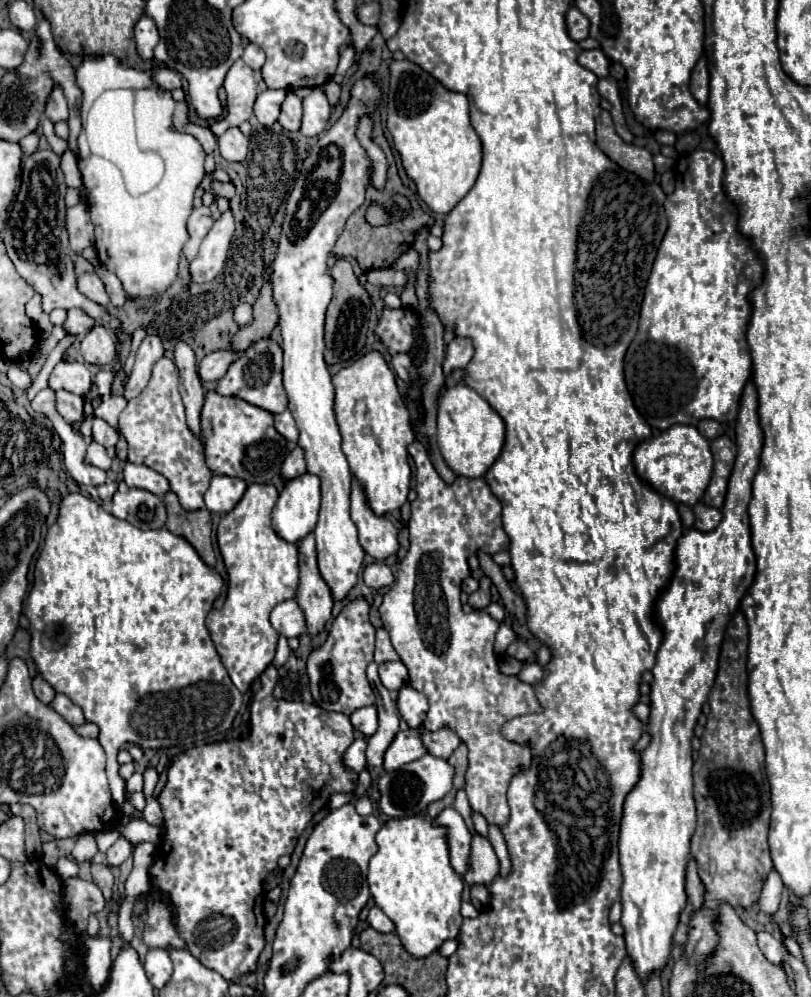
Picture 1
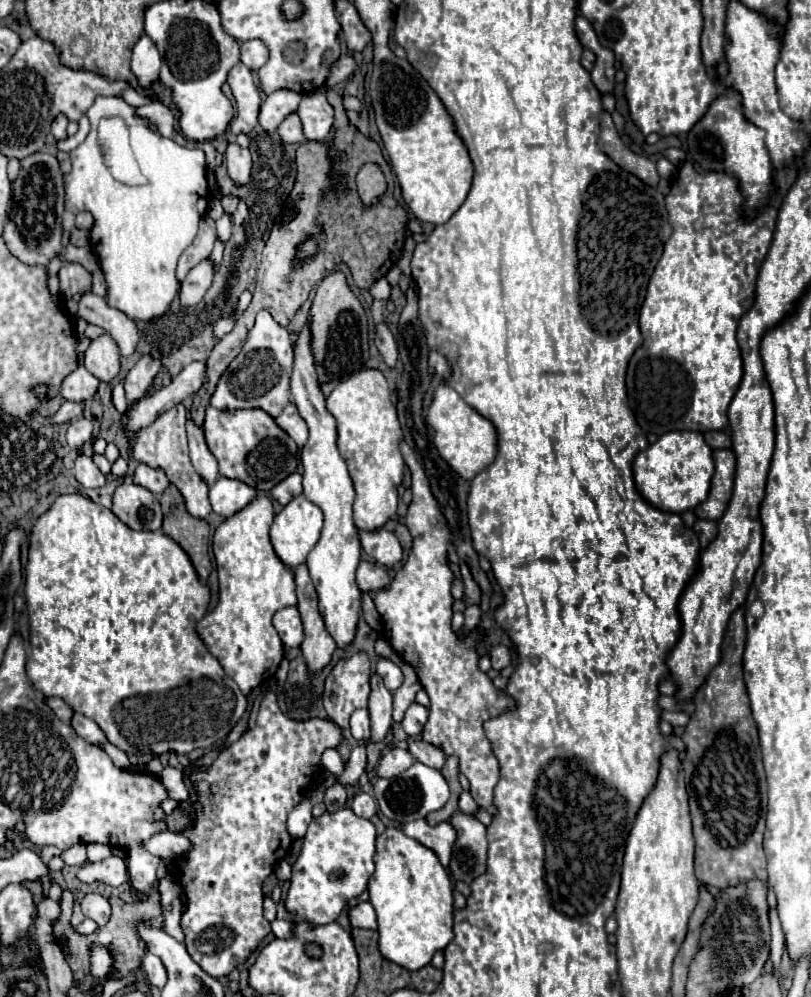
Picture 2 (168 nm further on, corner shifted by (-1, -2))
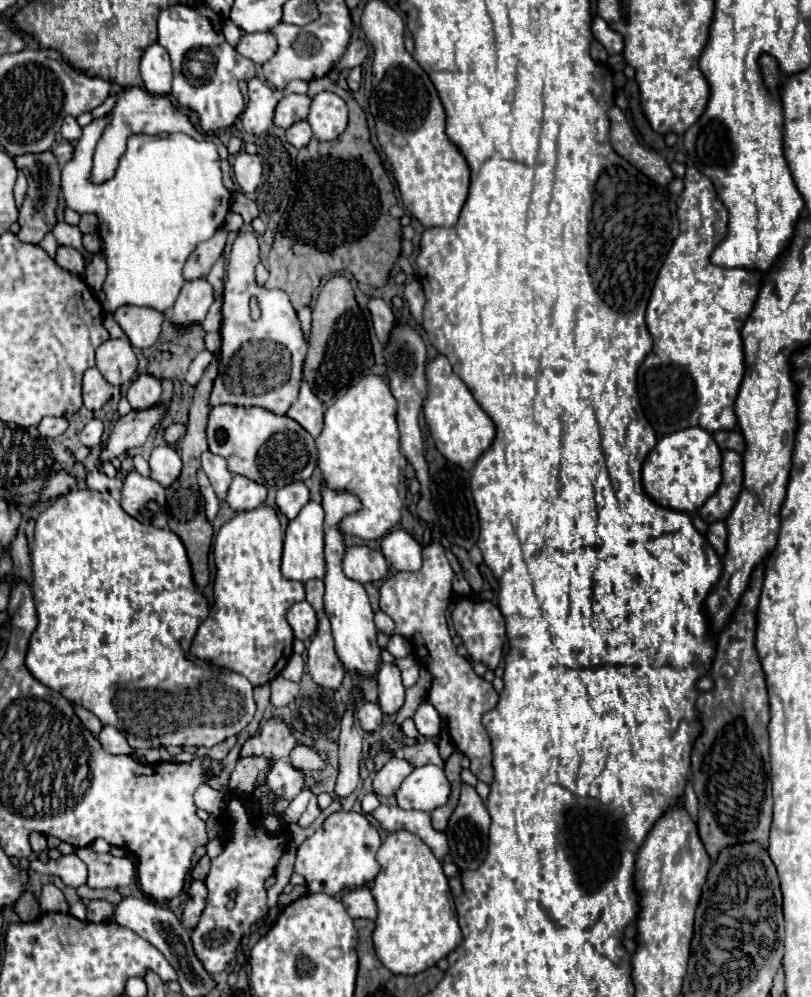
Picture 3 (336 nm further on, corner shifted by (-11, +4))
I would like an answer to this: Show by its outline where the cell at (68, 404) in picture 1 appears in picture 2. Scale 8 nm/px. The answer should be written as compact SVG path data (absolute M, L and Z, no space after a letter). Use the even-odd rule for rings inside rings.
M85 418L73 420L67 430L67 444L73 448L79 448L83 442L91 440L91 434L93 434L93 424L89 420Z

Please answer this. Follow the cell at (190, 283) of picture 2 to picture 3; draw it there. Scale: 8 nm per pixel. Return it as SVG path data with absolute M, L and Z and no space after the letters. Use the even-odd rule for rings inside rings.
M205 278L185 282L175 306L169 310L171 324L177 328L191 328L205 320L205 314L213 302L211 284Z

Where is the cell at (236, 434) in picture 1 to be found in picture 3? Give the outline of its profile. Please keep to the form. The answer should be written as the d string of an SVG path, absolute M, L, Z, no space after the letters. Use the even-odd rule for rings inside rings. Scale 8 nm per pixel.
M229 404L215 406L209 412L207 444L213 454L219 454L227 460L227 468L231 474L241 474L267 488L305 482L317 466L315 438L289 416L277 416L265 408L241 408Z

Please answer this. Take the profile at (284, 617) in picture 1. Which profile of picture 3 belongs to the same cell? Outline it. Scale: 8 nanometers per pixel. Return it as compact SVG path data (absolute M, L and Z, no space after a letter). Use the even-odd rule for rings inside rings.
M301 600L301 602L293 604L291 610L287 612L287 622L293 628L295 638L307 642L315 634L317 614L315 614L315 610L313 610L313 606L309 602Z

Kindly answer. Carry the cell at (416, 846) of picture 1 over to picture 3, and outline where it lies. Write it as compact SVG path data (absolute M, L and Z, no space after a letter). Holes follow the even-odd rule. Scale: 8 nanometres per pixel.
M401 830L387 836L377 852L381 872L375 876L371 894L377 902L373 946L381 964L393 974L413 976L453 952L463 934L457 922L453 894L431 848L415 834Z

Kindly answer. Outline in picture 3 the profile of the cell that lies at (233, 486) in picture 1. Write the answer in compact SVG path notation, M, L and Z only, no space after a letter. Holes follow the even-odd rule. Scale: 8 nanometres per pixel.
M233 476L229 494L227 494L227 504L235 510L253 510L261 506L267 498L267 488L245 478L245 476Z

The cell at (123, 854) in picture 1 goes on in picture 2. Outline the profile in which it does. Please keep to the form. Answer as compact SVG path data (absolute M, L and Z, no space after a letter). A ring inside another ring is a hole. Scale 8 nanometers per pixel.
M111 854L101 862L93 862L89 866L79 868L77 878L81 882L105 882L111 886L119 886L129 878L129 872L127 872L125 860L121 856Z

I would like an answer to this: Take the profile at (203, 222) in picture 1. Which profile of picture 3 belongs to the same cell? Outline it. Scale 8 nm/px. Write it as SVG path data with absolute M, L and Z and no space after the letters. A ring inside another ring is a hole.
M219 228L215 232L215 236L207 242L201 242L193 254L189 256L189 260L185 262L183 268L183 278L185 280L197 280L197 278L205 278L211 270L211 266L221 258L223 248L225 248L225 240L227 240L227 230Z

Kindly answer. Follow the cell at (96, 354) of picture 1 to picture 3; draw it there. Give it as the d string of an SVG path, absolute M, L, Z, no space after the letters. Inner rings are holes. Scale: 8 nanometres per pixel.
M109 338L107 342L103 342L97 348L97 368L103 374L103 378L113 386L129 382L137 372L137 356L129 340Z

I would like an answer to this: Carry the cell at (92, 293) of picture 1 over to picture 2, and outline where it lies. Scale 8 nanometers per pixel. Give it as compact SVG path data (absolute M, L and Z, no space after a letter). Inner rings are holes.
M67 262L59 270L59 280L61 280L61 296L63 298L73 298L79 292L91 292L93 276L87 272L81 264Z

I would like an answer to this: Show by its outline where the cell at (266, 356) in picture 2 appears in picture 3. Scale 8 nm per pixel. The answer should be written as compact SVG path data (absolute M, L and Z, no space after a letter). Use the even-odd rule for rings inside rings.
M239 232L229 254L227 262L227 280L223 290L223 316L221 316L221 366L213 382L209 396L209 406L235 404L235 406L261 406L273 414L285 414L289 406L297 400L301 386L301 366L307 352L307 342L301 332L301 322L295 308L289 302L289 296L283 290L267 290L255 282L255 262L259 260L257 236L251 232ZM249 296L255 296L261 304L261 318L251 320L249 316Z

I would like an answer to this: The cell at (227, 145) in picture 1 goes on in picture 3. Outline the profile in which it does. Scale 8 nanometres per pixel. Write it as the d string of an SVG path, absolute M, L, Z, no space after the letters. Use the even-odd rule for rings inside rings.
M239 152L239 156L233 162L233 176L235 176L237 186L245 194L253 192L259 186L261 172L263 172L263 168L261 168L259 156L251 156L247 152Z

